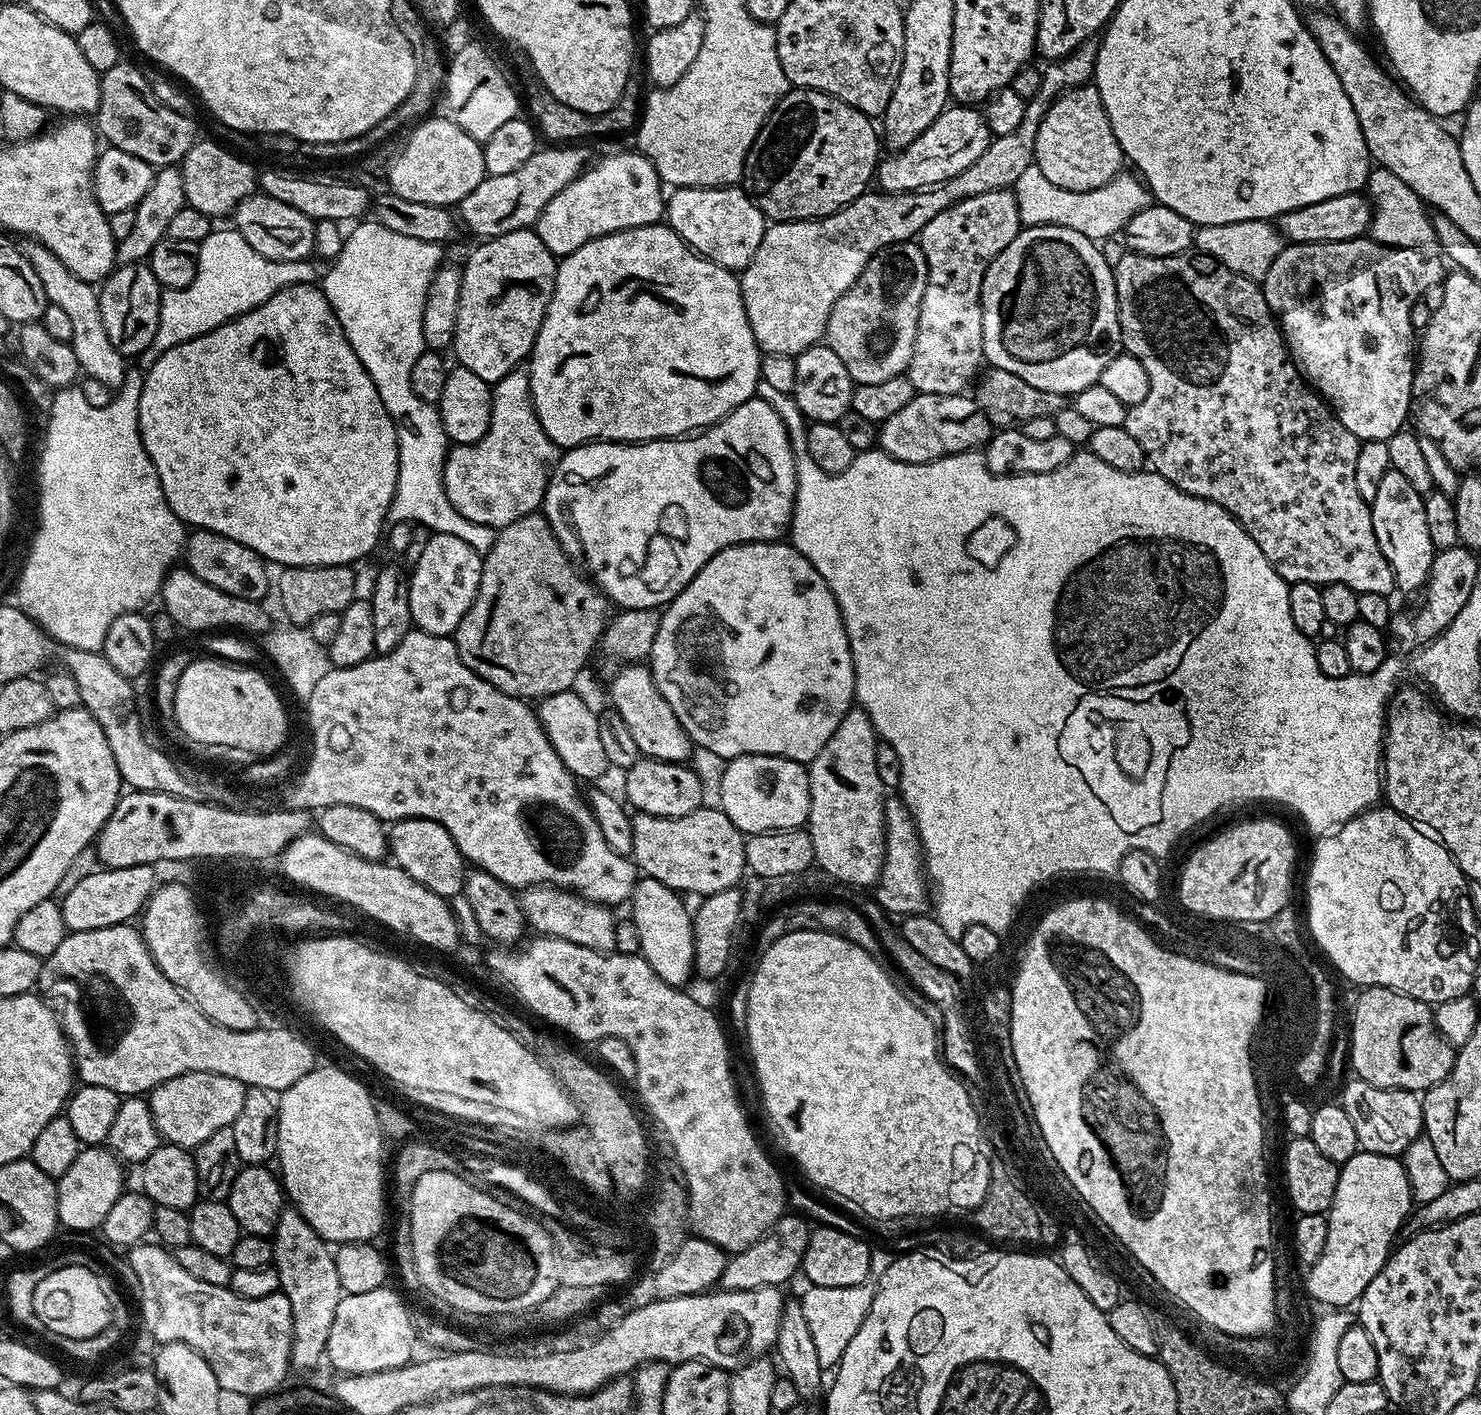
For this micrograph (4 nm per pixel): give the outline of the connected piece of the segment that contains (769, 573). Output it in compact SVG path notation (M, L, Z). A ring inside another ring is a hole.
M758 542L757 544L735 544L710 558L702 570L689 582L680 593L668 601L663 609L658 638L654 638L650 671L656 689L670 702L670 710L682 722L686 734L697 749L705 748L716 756L731 758L734 756L781 756L787 760L797 760L802 765L809 765L812 759L830 742L838 722L854 706L856 694L856 675L852 665L852 651L846 634L844 619L840 613L834 594L826 586L822 574L788 542Z

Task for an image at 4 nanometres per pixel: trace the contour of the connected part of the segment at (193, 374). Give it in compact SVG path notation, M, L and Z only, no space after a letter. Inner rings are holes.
M289 283L270 298L266 298L266 302L262 302L254 310L243 312L241 316L236 316L234 319L226 321L222 326L218 326L198 338L187 340L170 350L166 350L166 354L162 354L151 364L144 377L142 398L140 399L140 437L144 443L146 454L150 454L150 458L154 462L154 470L158 470L158 478L162 482L166 502L170 502L170 510L174 510L174 514L179 520L183 520L185 525L191 526L193 529L217 532L234 542L242 542L242 546L254 550L258 555L264 557L265 561L271 562L273 565L276 563L280 564L279 566L290 568L317 568L318 566L334 566L335 564L352 566L355 565L355 560L360 560L363 556L370 555L375 550L376 543L379 540L381 543L382 533L385 531L386 521L388 520L388 508L392 504L392 499L396 493L396 483L398 482L398 466L400 463L398 462L396 423L390 418L386 406L382 406L382 398L378 398L378 390L374 386L370 374L362 366L358 354L354 354L354 346L350 346L350 342L338 322L336 313L332 311L330 302L324 297L324 293L319 287L311 288L308 284Z

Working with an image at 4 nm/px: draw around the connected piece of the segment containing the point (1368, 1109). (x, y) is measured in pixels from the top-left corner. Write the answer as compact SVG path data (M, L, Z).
M1352 1078L1345 1086L1344 1093L1338 1096L1338 1103L1346 1110L1354 1131L1358 1133L1358 1142L1363 1151L1400 1158L1406 1146L1421 1139L1424 1132L1424 1105L1417 1093L1379 1088L1365 1080Z

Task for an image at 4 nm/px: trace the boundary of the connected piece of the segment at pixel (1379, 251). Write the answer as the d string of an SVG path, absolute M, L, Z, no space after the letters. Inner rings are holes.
M1371 238L1347 240L1346 242L1330 242L1329 244L1288 244L1274 258L1270 270L1262 281L1264 297L1270 306L1280 332L1284 336L1284 343L1288 345L1288 354L1296 363L1301 376L1322 397L1325 404L1336 413L1336 417L1359 440L1389 440L1392 433L1401 431L1410 416L1412 406L1412 374L1414 371L1414 331L1410 322L1410 310L1415 303L1422 300L1423 292L1428 292L1432 287L1439 285L1446 275L1445 261L1439 255L1424 256L1423 251L1415 248L1391 248Z

